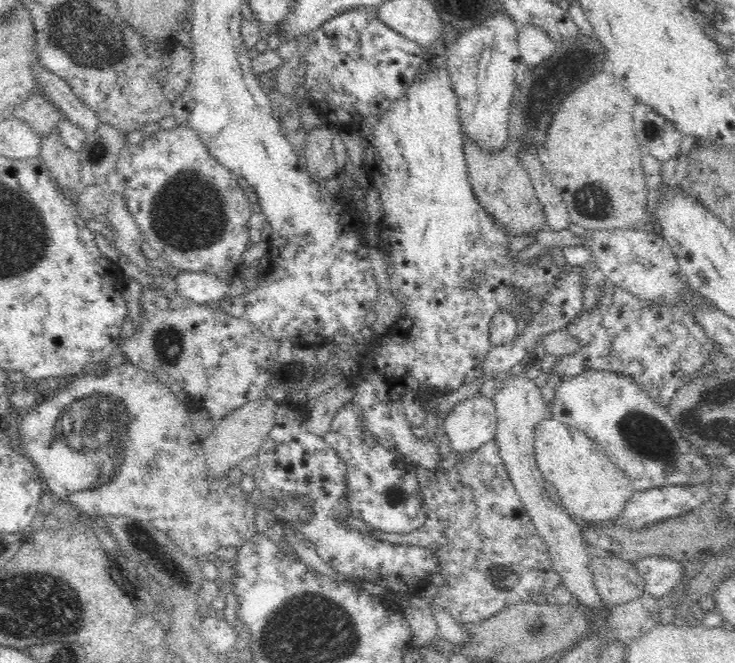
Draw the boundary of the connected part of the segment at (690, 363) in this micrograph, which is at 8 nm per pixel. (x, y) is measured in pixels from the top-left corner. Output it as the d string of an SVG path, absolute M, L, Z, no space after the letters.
M606 282L605 286L602 288L602 296L598 298L596 306L592 310L586 312L582 310L579 316L576 317L573 322L570 322L570 324L568 324L565 328L566 330L568 330L568 333L578 338L578 341L580 341L580 345L582 345L582 348L580 348L580 350L576 352L576 354L570 354L564 358L558 358L558 360L552 367L551 372L558 373L558 375L561 377L566 377L578 376L577 374L580 374L583 370L590 369L592 369L593 371L610 371L616 373L620 377L632 380L634 383L642 387L642 390L648 393L649 396L656 403L658 403L660 406L667 407L670 404L672 397L675 395L676 390L678 390L682 386L686 386L686 384L689 384L690 382L693 382L698 377L703 376L703 374L700 373L700 368L702 368L702 366L704 366L704 364L709 361L709 355L713 351L713 342L710 340L710 338L708 338L708 335L704 332L704 329L696 322L695 316L693 316L693 312L691 311L691 306L694 303L696 303L696 305L706 305L706 307L714 307L712 302L709 302L709 300L707 300L707 298L702 296L699 292L691 290L691 288L686 288L686 290L684 290L684 294L682 294L682 298L680 298L680 300L678 300L678 302L676 302L676 304L672 306L671 304L659 304L657 300L656 302L650 302L649 300L640 300L633 294L622 290L619 286Z

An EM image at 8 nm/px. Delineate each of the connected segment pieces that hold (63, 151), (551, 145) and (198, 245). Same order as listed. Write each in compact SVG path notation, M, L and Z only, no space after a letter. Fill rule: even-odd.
M58 128L43 138L41 157L59 188L69 189L72 192L81 187L79 152L64 146Z
M598 72L596 76L588 78L584 86L568 94L556 112L543 153L548 173L566 203L571 223L592 230L632 229L640 222L648 223L653 218L648 211L648 187L643 172L642 150L634 136L632 110L636 103L627 88L622 84L618 86L612 74ZM594 184L600 186L600 192L594 188Z
M173 126L170 130L164 130L162 128L156 128L156 132L138 145L125 145L120 151L120 156L118 156L118 162L114 166L114 170L108 174L108 184L107 189L112 193L121 194L125 200L125 205L130 211L130 214L136 219L141 234L143 235L143 240L146 241L156 252L158 252L160 259L165 263L171 264L171 269L174 272L177 271L188 271L188 272L204 272L224 280L230 280L231 278L238 276L238 271L241 267L240 256L244 254L250 244L250 235L248 230L248 219L252 210L250 207L250 202L244 194L245 184L241 181L238 176L234 175L232 171L226 169L222 164L216 161L204 147L204 144L200 141L198 134L188 127Z

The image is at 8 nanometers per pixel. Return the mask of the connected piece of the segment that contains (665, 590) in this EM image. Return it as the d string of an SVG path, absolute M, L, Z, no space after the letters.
M659 556L644 557L633 562L646 592L656 598L669 594L683 580L685 561L676 561Z

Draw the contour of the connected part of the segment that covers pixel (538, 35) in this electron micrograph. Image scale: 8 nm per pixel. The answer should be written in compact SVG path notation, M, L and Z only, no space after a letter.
M518 25L517 43L521 61L528 65L540 64L545 58L552 56L556 48L548 33L534 25Z

